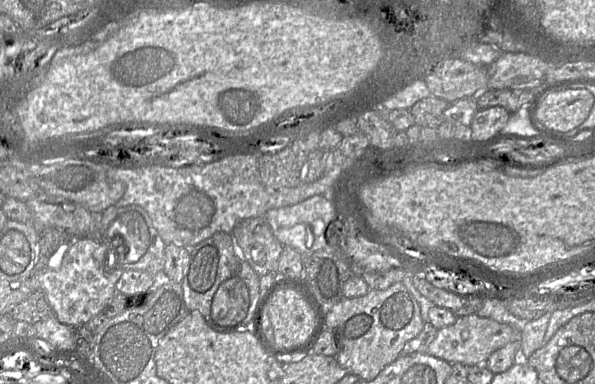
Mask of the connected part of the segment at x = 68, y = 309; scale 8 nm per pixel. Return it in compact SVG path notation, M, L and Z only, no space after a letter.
M81 237L81 238L77 238L77 239L72 239L72 241L70 241L69 243L65 243L65 244L69 244L69 247L62 258L62 262L61 262L59 269L54 270L54 269L51 269L46 266L45 268L40 270L36 274L33 274L33 269L32 269L32 290L34 291L37 289L41 289L44 292L44 294L46 295L46 298L48 300L48 303L52 309L53 315L57 318L57 320L60 323L66 324L73 328L78 328L82 325L86 325L92 318L94 318L96 315L102 313L106 304L114 296L114 294L116 292L116 283L119 280L119 278L122 275L122 272L124 270L120 269L120 268L115 268L112 265L108 267L107 264L105 264L105 248L103 247L101 242L99 242L93 238Z

